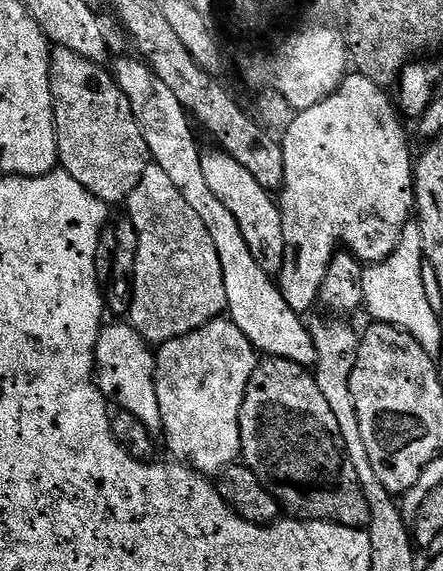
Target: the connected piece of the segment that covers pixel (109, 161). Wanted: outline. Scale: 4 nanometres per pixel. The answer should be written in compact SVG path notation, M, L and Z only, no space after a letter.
M53 46L50 51L50 90L54 100L54 130L58 140L59 166L80 187L84 187L96 199L100 199L108 207L129 202L132 191L140 183L144 171L152 164L150 148L144 143L144 135L136 123L136 115L132 115L132 107L115 83L113 76L103 66L92 63L76 51L68 51L68 47Z

